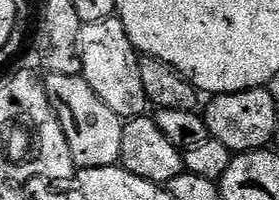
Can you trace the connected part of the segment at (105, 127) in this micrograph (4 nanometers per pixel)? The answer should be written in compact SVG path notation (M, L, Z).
M82 74L48 75L43 84L49 97L49 105L53 105L53 113L57 113L57 121L61 121L61 129L65 133L65 141L69 141L69 153L73 153L76 168L97 169L98 167L114 167L121 157L121 133L124 120L119 118L93 89L84 81Z

